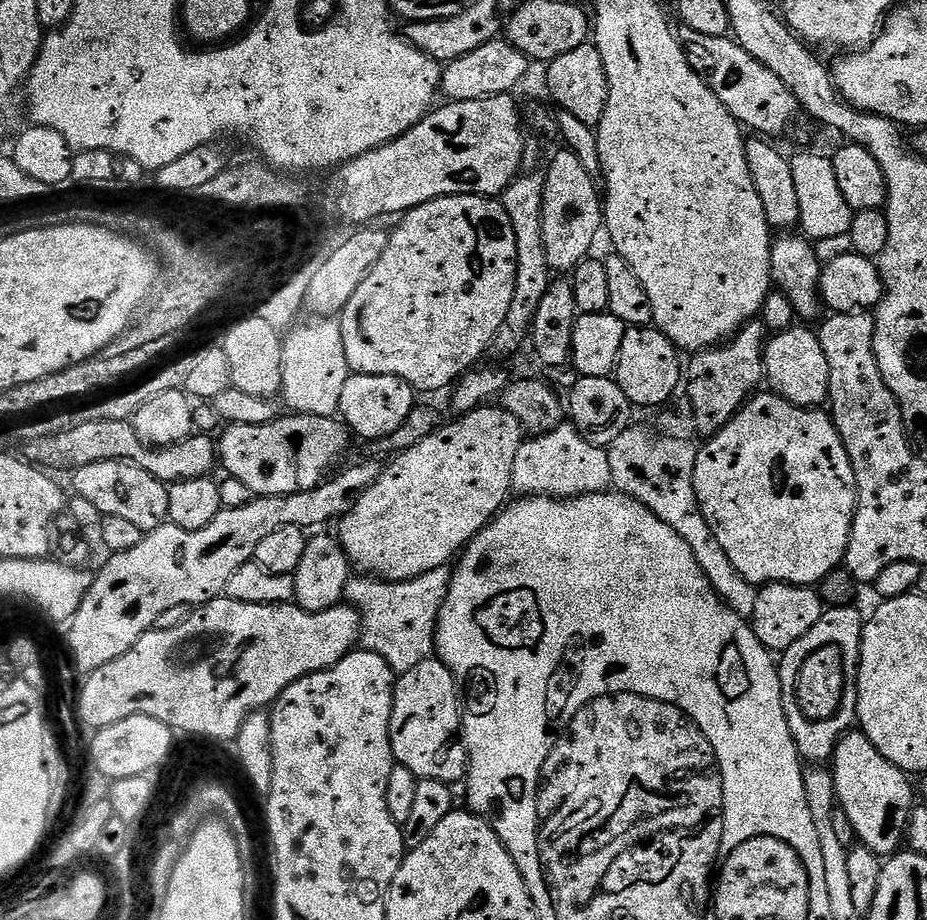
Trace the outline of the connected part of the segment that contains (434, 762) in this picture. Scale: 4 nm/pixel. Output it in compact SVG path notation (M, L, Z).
M429 658L418 662L414 670L403 673L397 679L388 727L392 759L395 763L406 766L406 770L410 770L421 780L437 780L449 786L455 785L455 780L463 781L468 774L468 749L458 739L461 732L462 697L448 665L438 658Z

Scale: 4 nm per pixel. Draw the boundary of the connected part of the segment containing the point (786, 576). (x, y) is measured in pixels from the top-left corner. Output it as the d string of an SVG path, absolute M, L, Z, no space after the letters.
M764 390L753 395L752 399L737 412L735 418L726 422L726 426L720 429L715 436L707 437L705 444L708 445L705 448L701 447L696 454L696 465L694 466L696 497L714 538L718 538L718 546L726 550L726 558L730 558L730 566L734 566L734 570L738 570L738 574L742 574L746 582L757 586L766 584L816 586L832 571L843 565L844 555L848 549L848 539L852 533L852 519L856 513L856 479L854 470L850 466L850 458L846 454L846 446L827 411L820 408L798 408L790 401L783 400L781 396Z

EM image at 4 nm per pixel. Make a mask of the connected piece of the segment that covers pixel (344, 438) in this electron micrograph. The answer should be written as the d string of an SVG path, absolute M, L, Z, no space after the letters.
M287 415L264 425L229 424L219 433L219 463L222 468L224 464L228 476L250 486L253 497L289 496L314 490L337 467L335 464L348 448L350 433L339 419Z

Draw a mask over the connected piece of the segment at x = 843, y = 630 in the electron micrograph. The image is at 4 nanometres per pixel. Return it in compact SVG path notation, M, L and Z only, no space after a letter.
M856 606L849 607L829 607L824 613L824 617L817 622L813 628L794 646L790 646L779 657L778 667L780 669L780 685L782 686L782 702L786 710L786 722L790 726L790 734L796 743L796 749L800 752L801 757L809 765L820 766L825 762L831 761L832 753L836 750L836 743L840 737L849 731L857 723L856 718L856 699L858 698L857 688L848 688L844 704L836 704L836 700L826 700L826 722L824 722L824 706L822 706L822 722L808 722L808 706L802 706L804 702L798 698L800 692L796 688L818 688L818 678L816 674L802 674L800 660L810 654L814 648L824 648L826 644L844 644L846 658L840 662L842 670L842 680L846 682L856 682L856 673L860 667L860 640L864 637L865 617L860 617L860 612Z

